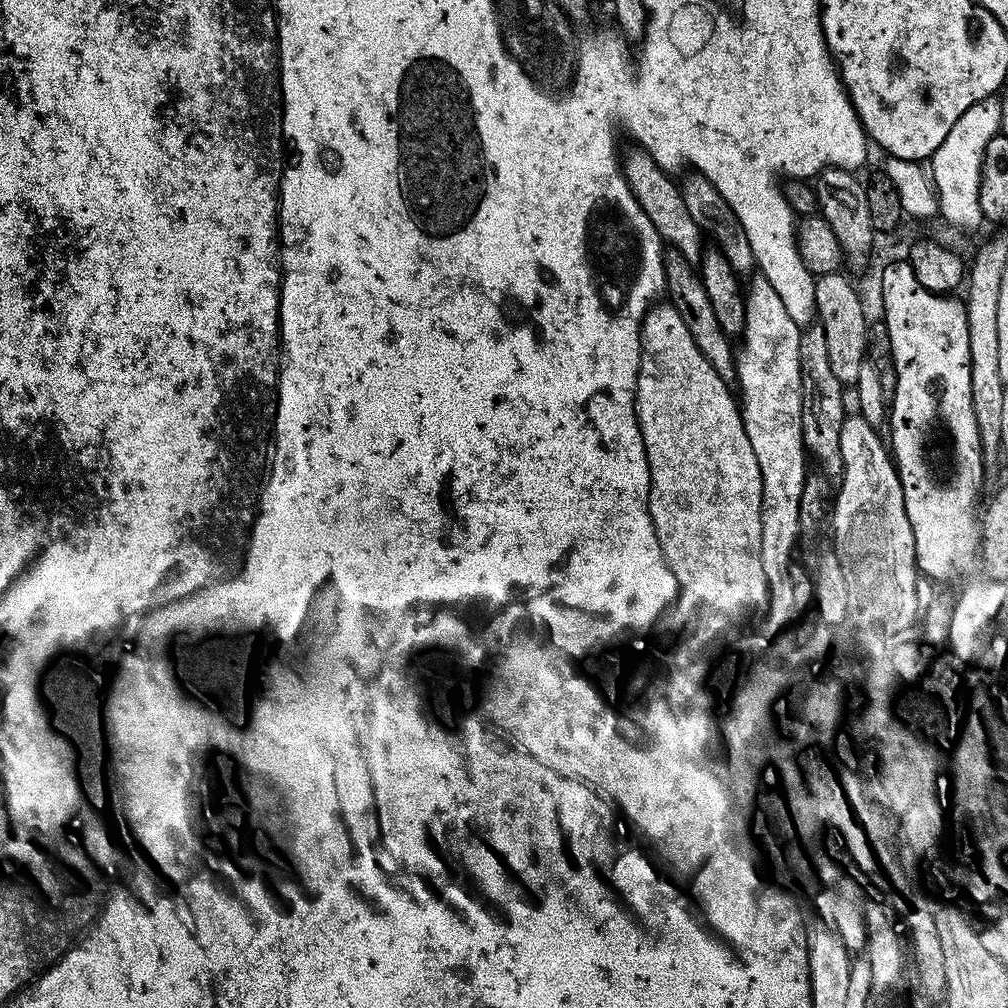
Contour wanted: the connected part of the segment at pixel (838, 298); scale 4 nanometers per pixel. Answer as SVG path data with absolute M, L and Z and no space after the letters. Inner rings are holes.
M837 270L819 277L816 280L814 298L818 322L826 334L827 353L830 367L838 382L844 386L854 386L858 382L858 374L862 374L862 366L866 362L867 332L870 321L864 317L864 304L856 293L856 288Z

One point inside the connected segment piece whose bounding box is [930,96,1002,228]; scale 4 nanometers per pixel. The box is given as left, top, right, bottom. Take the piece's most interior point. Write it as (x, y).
(955, 173)

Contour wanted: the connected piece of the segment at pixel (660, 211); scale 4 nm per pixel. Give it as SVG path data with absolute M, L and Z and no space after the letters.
M633 148L627 156L623 157L622 167L627 184L631 188L640 208L650 218L651 224L661 236L661 239L669 246L676 248L692 265L697 265L704 249L704 233L691 217L679 185L664 169L650 158L650 154L641 148Z

